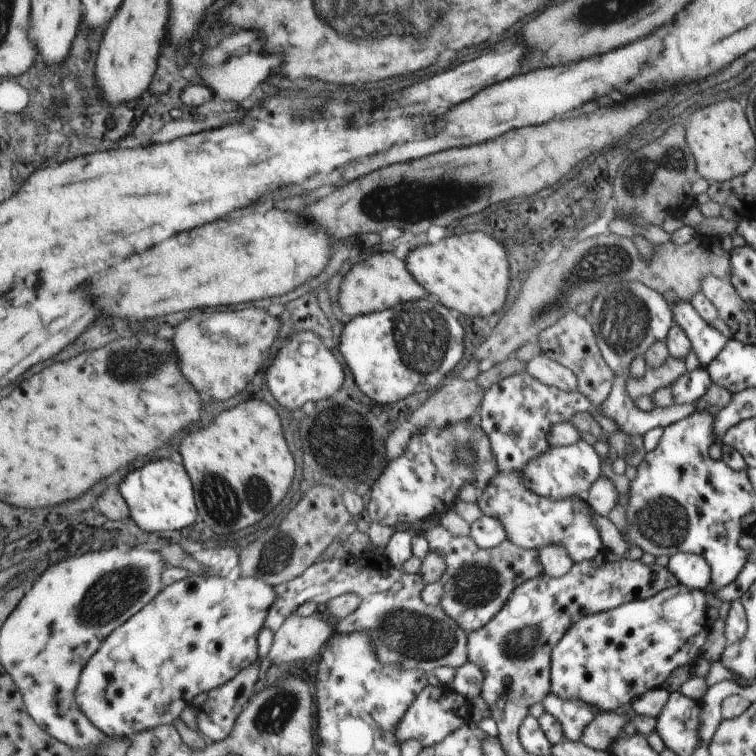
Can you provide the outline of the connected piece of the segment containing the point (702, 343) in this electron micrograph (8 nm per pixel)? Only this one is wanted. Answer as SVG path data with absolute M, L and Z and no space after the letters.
M675 300L671 304L673 304L675 323L687 336L690 349L697 356L700 366L706 368L707 364L725 346L727 338L723 337L719 331L708 326L708 323L693 310L689 301Z

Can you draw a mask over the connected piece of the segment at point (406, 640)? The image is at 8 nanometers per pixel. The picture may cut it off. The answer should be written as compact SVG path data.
M343 554L314 564L303 576L276 585L276 603L269 611L265 628L279 632L279 628L291 614L298 612L304 602L316 602L322 608L330 600L354 592L361 598L357 610L337 623L337 632L353 634L365 632L373 640L376 660L381 664L399 665L404 669L415 669L431 673L434 668L459 668L468 661L467 633L439 605L430 607L423 601L424 580L419 573L403 572L393 565L375 568L375 556L363 560Z

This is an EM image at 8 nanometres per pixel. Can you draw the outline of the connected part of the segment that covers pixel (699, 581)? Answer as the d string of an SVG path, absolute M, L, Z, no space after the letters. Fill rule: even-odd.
M676 552L668 557L666 568L681 585L689 589L705 591L712 579L708 562L693 553Z

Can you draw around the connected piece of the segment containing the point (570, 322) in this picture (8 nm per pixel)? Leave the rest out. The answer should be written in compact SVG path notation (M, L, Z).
M575 311L565 312L555 324L541 330L540 334L536 336L535 342L539 346L540 352L547 358L572 370L577 376L577 390L583 396L588 397L589 404L599 409L600 404L607 399L608 392L612 390L616 374L609 368L604 357L599 354L599 348L589 323Z

